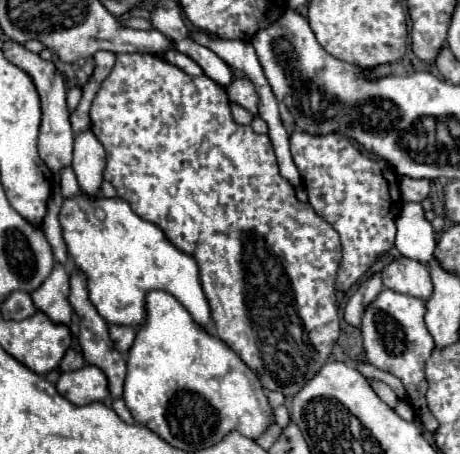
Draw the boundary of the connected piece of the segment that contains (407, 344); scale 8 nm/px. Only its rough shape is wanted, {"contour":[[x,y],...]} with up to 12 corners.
{"contour":[[383,289],[365,309],[367,359],[401,379],[417,419],[435,343],[423,299]]}

